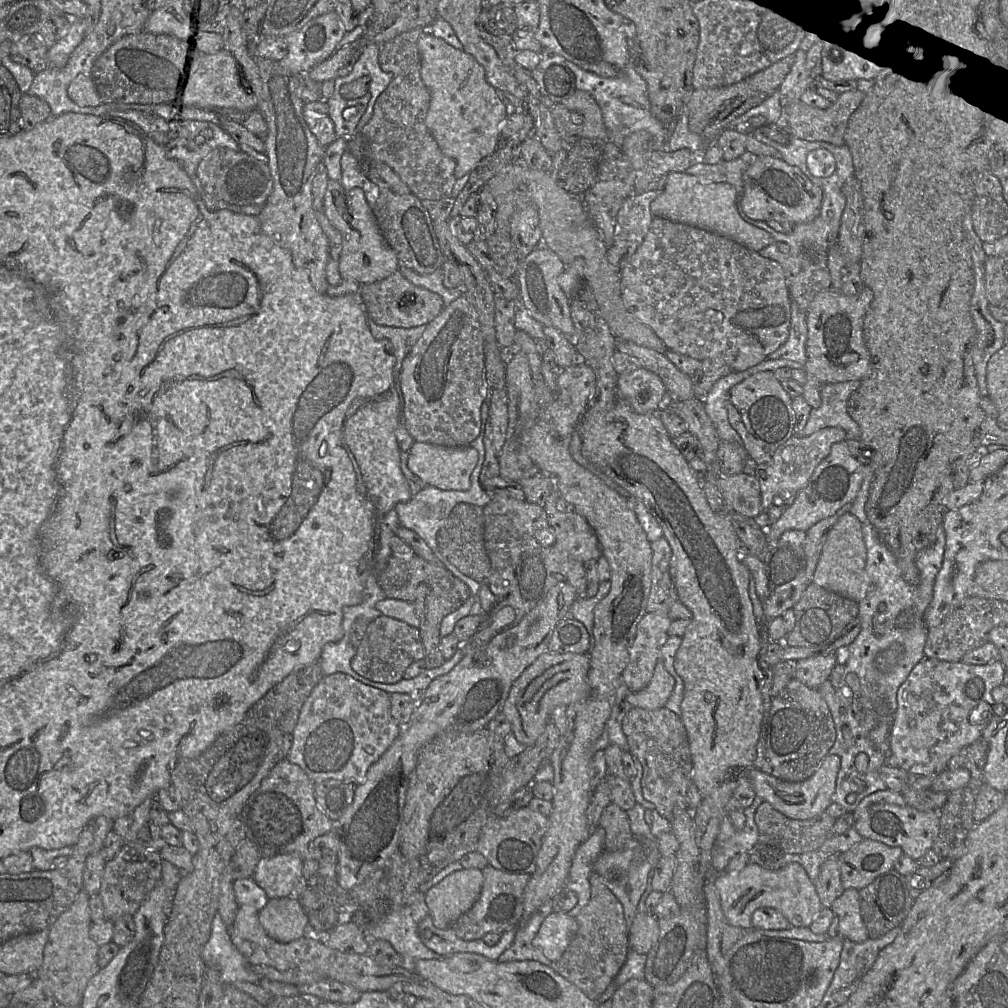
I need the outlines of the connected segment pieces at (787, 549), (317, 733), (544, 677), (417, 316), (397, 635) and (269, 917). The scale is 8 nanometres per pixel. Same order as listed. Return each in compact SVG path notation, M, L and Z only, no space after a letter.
M788 530L776 542L770 544L770 550L764 559L769 596L762 602L763 612L767 621L781 617L786 610L793 608L811 583L811 579L806 574L806 558L804 554L806 535L807 532L805 531Z
M345 673L323 676L300 710L286 759L298 765L313 783L335 779L358 785L364 781L369 767L389 748L402 729L390 714L388 693L363 684Z
M551 653L541 654L514 682L501 711L511 724L518 742L532 746L551 720L553 709L560 705L569 706L586 700L591 694L588 683L588 654Z
M399 270L383 280L361 285L359 297L367 316L381 326L412 328L427 325L444 308L441 296L412 284Z
M381 615L373 620L351 660L352 669L369 680L394 684L399 682L405 670L425 656L424 646L418 628L407 623Z
M294 897L268 900L259 910L258 919L265 933L278 942L290 942L308 932L307 915Z

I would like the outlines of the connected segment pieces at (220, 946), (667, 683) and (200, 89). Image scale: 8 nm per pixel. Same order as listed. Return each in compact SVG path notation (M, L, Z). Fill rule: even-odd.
M217 913L211 922L210 935L202 948L201 956L206 966L215 967L219 971L223 985L238 981L258 983L260 980L231 942L228 928Z
M659 659L649 684L638 692L631 692L627 696L627 701L635 708L659 709L665 707L674 686L674 678L665 669L662 660Z
M224 49L207 53L202 65L183 83L173 103L177 103L182 109L203 109L215 112L226 108L241 112L257 109L257 98L249 83L241 75L236 58Z

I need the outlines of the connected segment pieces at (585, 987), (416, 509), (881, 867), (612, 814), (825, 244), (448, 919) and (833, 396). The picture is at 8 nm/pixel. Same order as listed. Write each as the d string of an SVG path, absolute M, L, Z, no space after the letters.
M591 872L589 883L590 900L575 917L577 932L561 958L551 961L550 968L577 986L588 998L597 1001L624 965L629 938L622 904L596 872Z
M486 396L481 405L480 415L481 415L481 426L480 426L479 435L477 436L475 440L473 440L469 444L478 452L478 461L470 476L470 481L471 481L470 488L466 491L457 491L457 490L442 490L433 486L426 486L419 493L411 497L407 502L398 503L394 507L394 510L396 511L398 515L400 525L416 532L426 542L428 547L432 550L434 555L442 562L444 567L447 570L449 570L452 574L454 574L457 578L459 578L461 581L463 581L468 586L471 592L471 597L463 605L461 605L457 610L446 615L442 619L441 625L440 625L441 638L453 632L456 623L461 618L466 617L470 614L471 608L476 601L480 602L483 612L485 613L490 613L492 608L495 606L495 604L498 601L497 598L494 596L494 594L490 591L488 584L478 583L477 581L461 573L454 565L452 565L440 553L438 546L437 546L437 541L436 541L436 535L438 531L445 524L450 512L457 504L468 503L468 504L473 504L476 506L484 507L491 500L491 493L486 491L479 481L479 475L480 475L482 465L484 462L484 457L485 457L483 438L485 434L486 422L488 419L488 404L486 401Z
M863 838L848 851L838 855L844 889L860 890L878 876L894 868L903 851L879 841Z
M611 802L603 810L599 826L605 831L604 851L618 851L629 845L634 837L631 831L627 812Z
M759 128L752 132L760 142L770 145L781 153L781 159L791 166L798 167L813 183L822 189L822 204L819 215L811 222L794 225L789 234L777 232L768 223L749 218L739 206L738 212L743 219L753 226L767 231L773 242L765 248L757 251L760 255L776 260L783 268L788 286L788 277L797 275L802 268L802 252L805 250L822 250L827 252L830 246L837 244L841 217L846 206L846 199L842 193L842 187L847 179L854 176L854 165L849 148L843 144L836 146L821 141L806 141L795 136L790 136L787 144L780 144L763 135Z
M482 870L455 871L425 893L429 914L437 928L448 929L475 903L483 885Z
M849 380L822 385L821 405L811 409L807 424L799 437L808 437L826 427L837 427L846 432L847 439L859 439L860 428L847 411L848 399L859 384L860 380Z

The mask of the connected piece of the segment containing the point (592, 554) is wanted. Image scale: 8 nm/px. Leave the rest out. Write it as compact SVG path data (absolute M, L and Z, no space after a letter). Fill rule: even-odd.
M555 487L543 507L547 521L554 530L554 546L582 563L592 559L598 560L602 553L595 531L587 520L575 511L558 511L556 502L559 498L560 493Z

